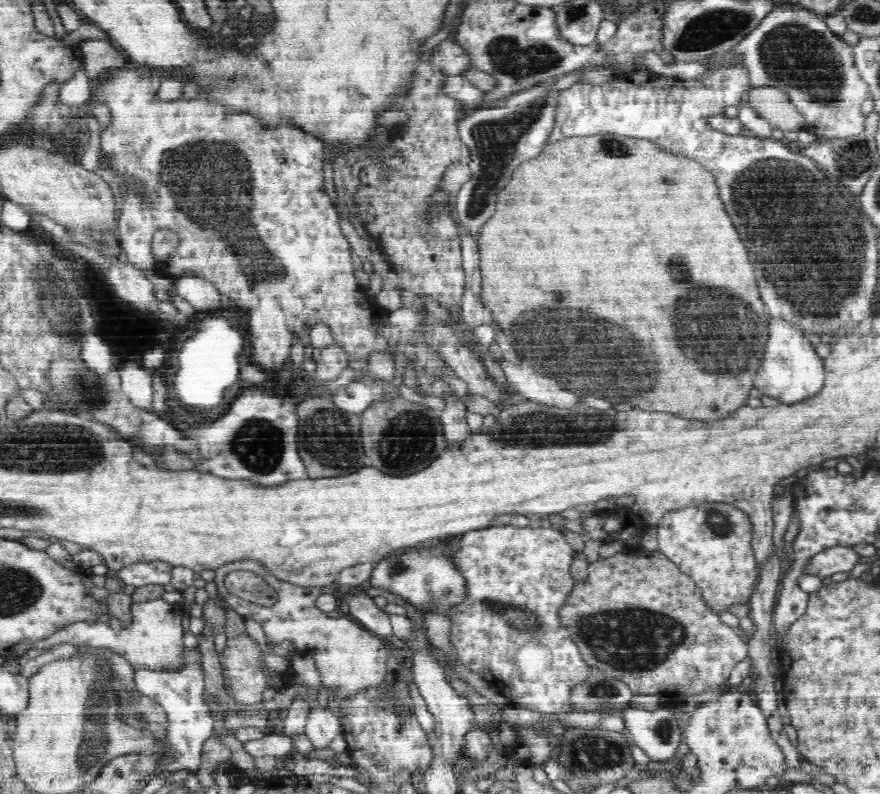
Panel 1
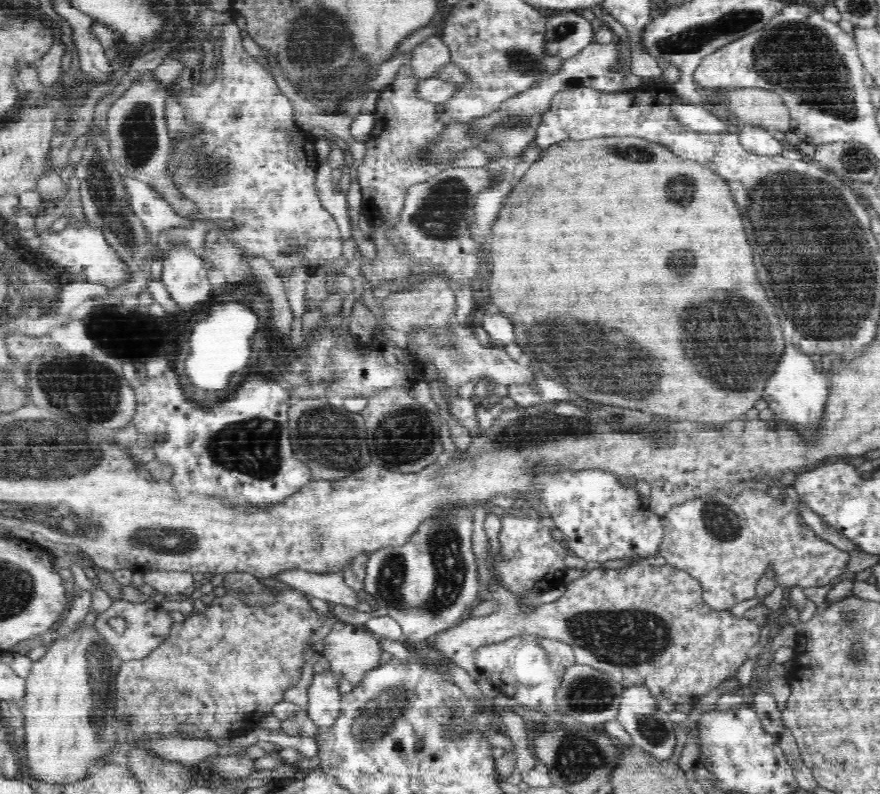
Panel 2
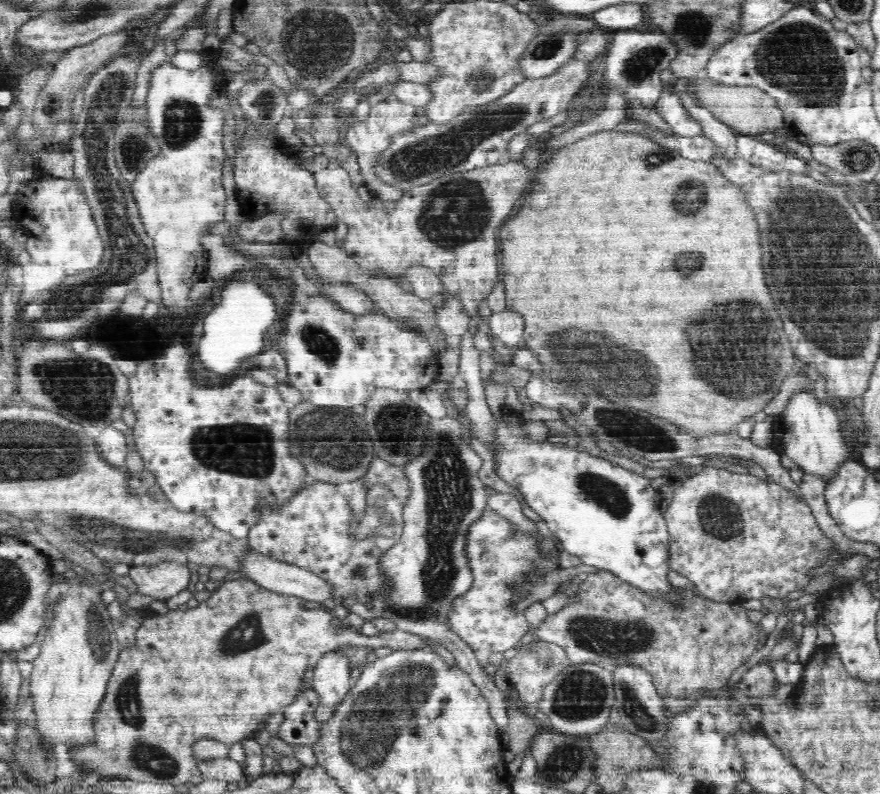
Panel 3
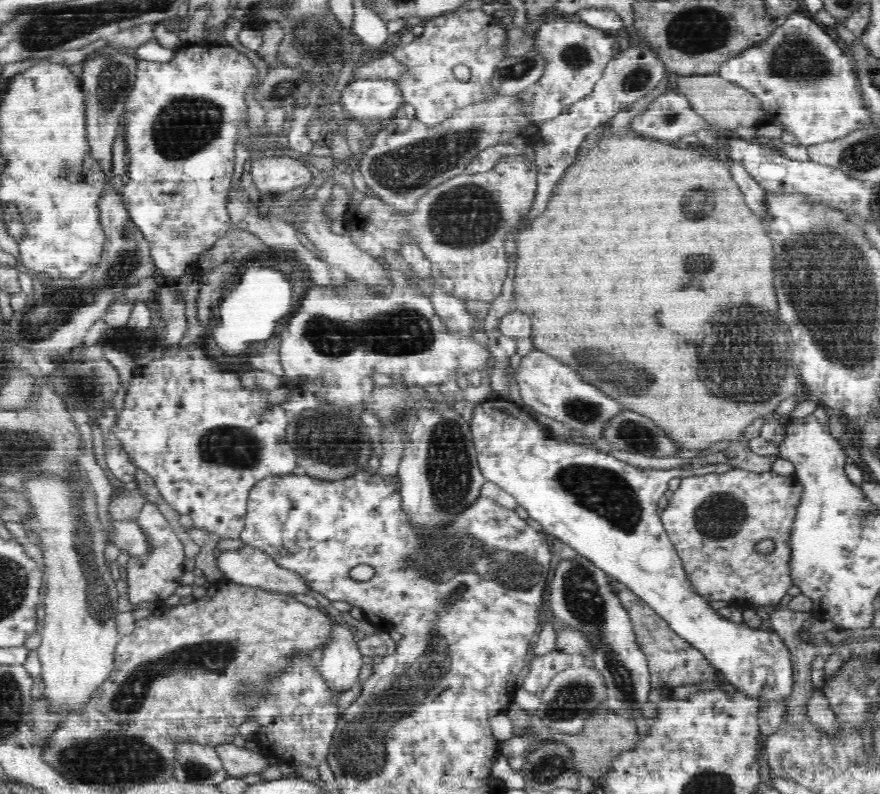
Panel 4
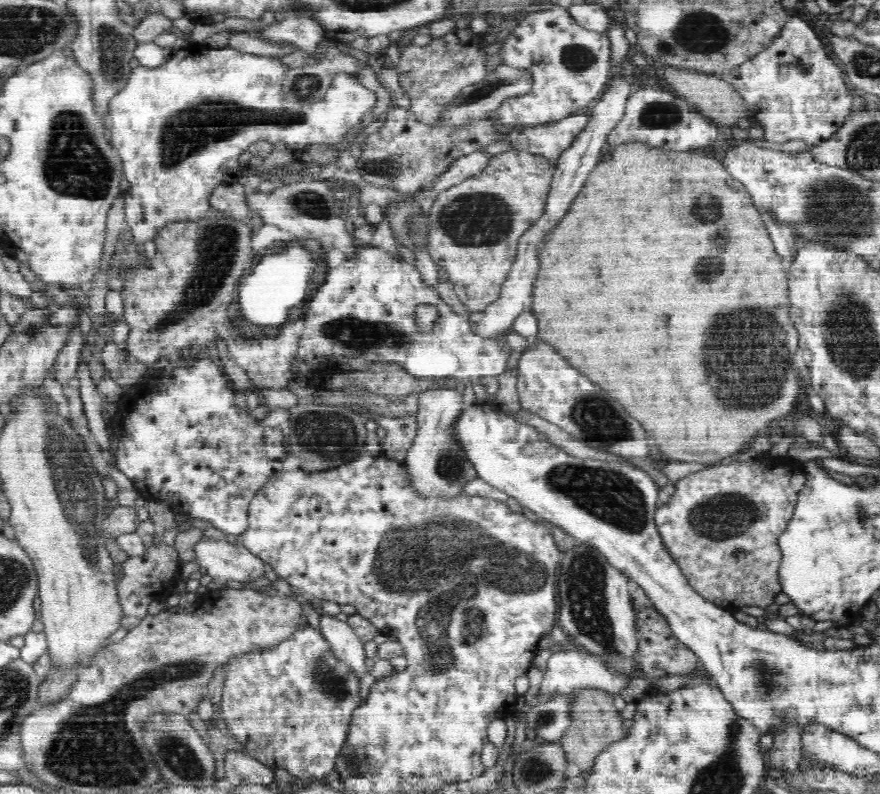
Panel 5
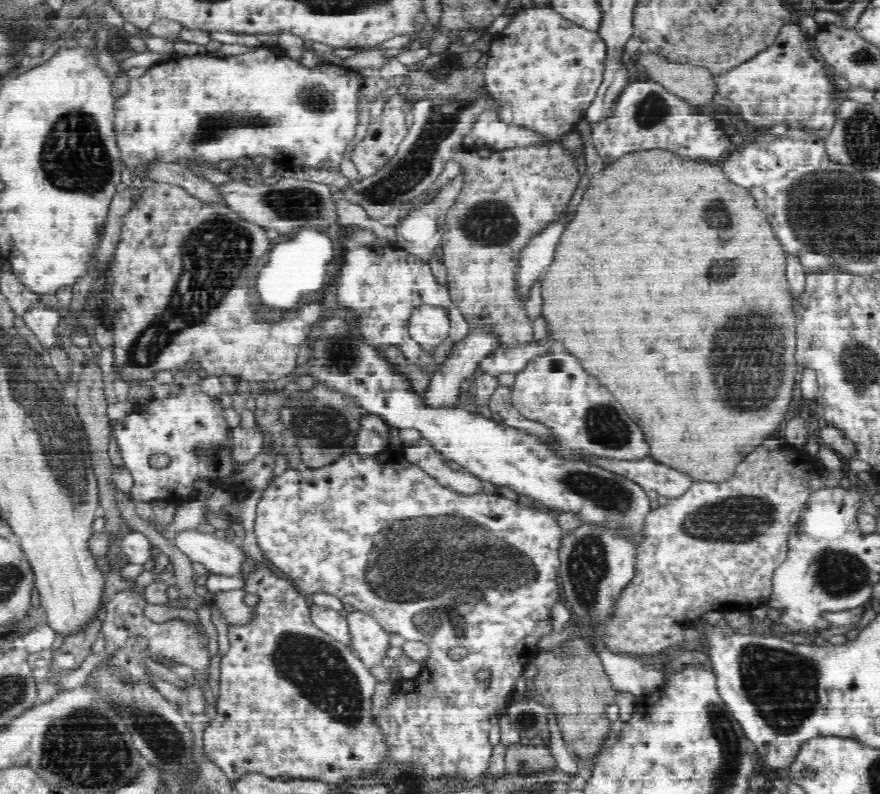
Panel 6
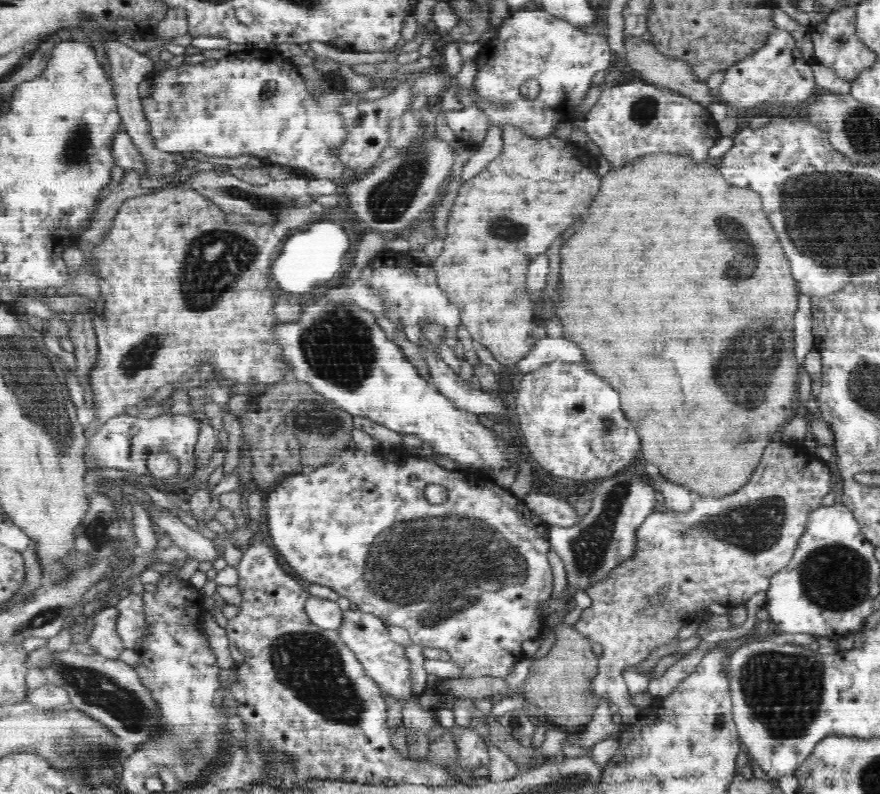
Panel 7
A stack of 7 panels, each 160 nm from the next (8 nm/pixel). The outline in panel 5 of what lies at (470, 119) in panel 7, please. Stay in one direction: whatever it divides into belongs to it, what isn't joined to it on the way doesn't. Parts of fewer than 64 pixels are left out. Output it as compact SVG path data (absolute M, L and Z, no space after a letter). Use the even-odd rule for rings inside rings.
M584 106L584 108L580 108L576 114L563 118L559 120L559 122L543 123L532 127L518 127L501 139L504 140L504 142L510 142L514 150L540 155L548 159L548 163L552 162L554 166L556 166L557 158L574 142L576 135L583 128L586 128L588 119L588 112L586 111L586 106Z

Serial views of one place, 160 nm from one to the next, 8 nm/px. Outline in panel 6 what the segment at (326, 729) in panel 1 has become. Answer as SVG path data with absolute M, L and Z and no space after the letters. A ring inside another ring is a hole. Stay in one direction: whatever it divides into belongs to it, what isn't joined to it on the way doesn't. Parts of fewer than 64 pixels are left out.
M313 604L310 606L310 614L317 628L351 648L351 634L345 613Z

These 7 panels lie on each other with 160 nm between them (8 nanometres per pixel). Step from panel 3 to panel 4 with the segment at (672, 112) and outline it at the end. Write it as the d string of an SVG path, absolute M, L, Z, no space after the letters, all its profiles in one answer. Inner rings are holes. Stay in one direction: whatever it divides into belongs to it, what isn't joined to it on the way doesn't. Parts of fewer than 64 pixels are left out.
M668 89L631 120L627 132L672 143L706 128L705 118L692 108L686 95Z

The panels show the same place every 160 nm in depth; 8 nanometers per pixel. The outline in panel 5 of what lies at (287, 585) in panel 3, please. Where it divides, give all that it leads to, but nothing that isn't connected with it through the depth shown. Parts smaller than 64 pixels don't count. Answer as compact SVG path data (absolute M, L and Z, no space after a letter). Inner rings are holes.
M201 538L199 541L194 542L192 548L195 562L199 564L201 572L209 574L215 581L236 580L236 582L246 582L264 577L265 562L242 544Z

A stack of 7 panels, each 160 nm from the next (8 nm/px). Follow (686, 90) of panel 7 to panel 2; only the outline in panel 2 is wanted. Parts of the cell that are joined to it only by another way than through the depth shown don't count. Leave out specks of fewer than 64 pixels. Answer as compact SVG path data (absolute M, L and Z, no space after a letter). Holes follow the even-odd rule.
M734 88L728 98L718 104L732 110L743 123L754 123L784 133L793 127L792 117L784 99L770 90Z

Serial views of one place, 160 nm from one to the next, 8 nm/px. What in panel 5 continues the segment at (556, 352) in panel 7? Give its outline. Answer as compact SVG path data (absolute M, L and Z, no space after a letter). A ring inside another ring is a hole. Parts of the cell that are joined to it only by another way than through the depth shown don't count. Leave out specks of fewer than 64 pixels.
M364 245L360 250L360 256L347 258L336 268L328 272L326 284L318 288L316 296L308 304L306 314L306 332L302 334L302 340L296 342L296 352L291 362L292 378L308 378L312 380L314 374L326 372L322 368L322 362L330 358L362 358L362 360L378 360L383 365L396 365L406 370L410 376L420 378L456 378L466 380L478 376L501 375L508 369L508 361L512 350L507 344L493 339L482 339L471 330L469 314L458 314L449 304L446 304L437 293L437 289L424 283L422 275L410 258L398 259L392 254L378 247ZM428 304L438 308L438 323L432 331L422 333L414 318L417 306Z

